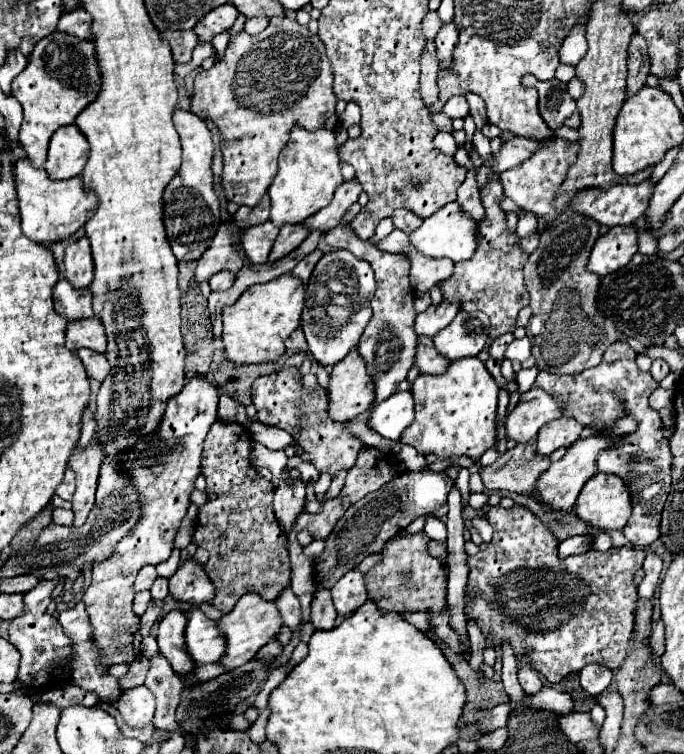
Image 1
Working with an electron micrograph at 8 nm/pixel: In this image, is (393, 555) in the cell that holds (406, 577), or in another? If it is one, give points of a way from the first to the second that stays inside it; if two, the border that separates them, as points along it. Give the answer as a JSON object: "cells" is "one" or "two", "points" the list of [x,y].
{"cells":"one","points":[[392,572]]}

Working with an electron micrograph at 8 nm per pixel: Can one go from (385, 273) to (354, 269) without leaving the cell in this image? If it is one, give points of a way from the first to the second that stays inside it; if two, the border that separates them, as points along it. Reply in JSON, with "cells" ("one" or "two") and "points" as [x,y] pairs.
{"cells":"two","points":[[332,250],[341,249],[349,251],[354,257],[368,262],[375,273],[376,290],[370,301],[373,315],[358,341],[357,348]]}

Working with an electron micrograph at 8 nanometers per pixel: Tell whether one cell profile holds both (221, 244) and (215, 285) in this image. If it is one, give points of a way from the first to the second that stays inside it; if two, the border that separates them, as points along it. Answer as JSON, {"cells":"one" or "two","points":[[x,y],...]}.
{"cells":"two","points":[[209,281],[210,277],[213,277],[214,275],[221,273],[222,271],[229,271],[230,273],[233,273],[236,276]]}

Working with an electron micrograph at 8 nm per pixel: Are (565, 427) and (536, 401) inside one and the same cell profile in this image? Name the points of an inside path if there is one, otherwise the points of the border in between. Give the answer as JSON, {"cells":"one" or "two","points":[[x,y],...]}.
{"cells":"two","points":[[534,440],[538,431],[546,423],[562,416]]}

